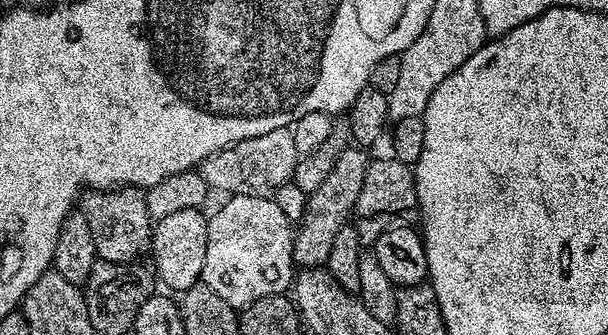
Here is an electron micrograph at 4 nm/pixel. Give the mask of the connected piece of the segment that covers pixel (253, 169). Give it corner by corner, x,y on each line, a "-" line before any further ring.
282,126
273,132
234,142
233,145
210,154
205,161
199,163
197,169
207,187
212,191
220,190
223,196
237,194
271,196
276,193
279,186
292,181
294,168
300,157
292,131

